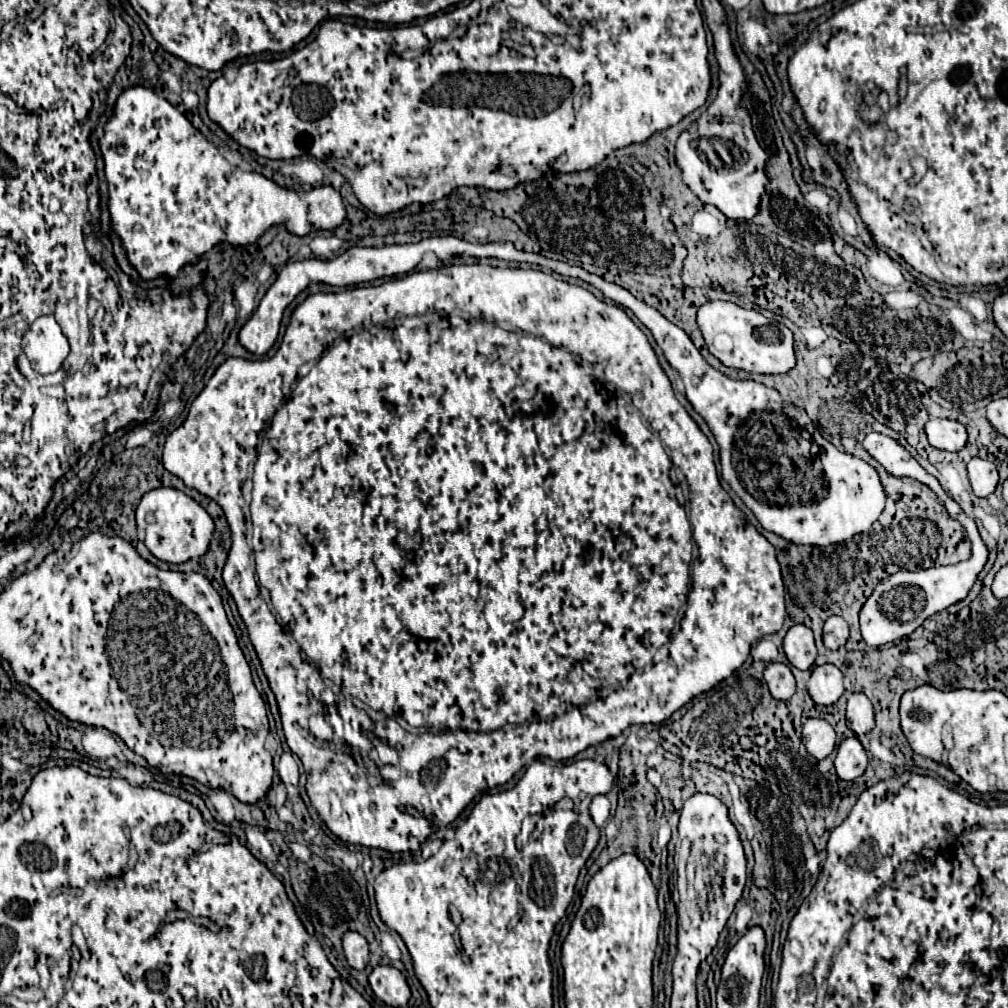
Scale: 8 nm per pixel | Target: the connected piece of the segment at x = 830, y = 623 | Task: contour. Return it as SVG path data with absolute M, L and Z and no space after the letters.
M831 616L823 628L823 642L829 650L839 650L849 640L849 626L841 616Z

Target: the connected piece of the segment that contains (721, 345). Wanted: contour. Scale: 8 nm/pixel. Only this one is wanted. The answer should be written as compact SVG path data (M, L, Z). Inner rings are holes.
M723 300L707 302L697 312L697 324L709 352L729 368L757 374L787 374L795 368L793 332L785 324L765 318L757 310L745 310Z

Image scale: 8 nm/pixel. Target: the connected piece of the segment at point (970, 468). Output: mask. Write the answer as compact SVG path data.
M975 458L967 464L967 472L969 472L969 480L973 486L973 492L977 496L989 496L995 492L995 488L999 486L999 472L997 466L989 460L983 458Z

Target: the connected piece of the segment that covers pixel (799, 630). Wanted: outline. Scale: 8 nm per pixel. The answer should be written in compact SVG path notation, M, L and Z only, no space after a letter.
M791 626L785 640L783 640L783 650L787 660L799 668L799 670L809 670L817 658L817 648L815 648L815 640L813 640L813 632L803 626Z

